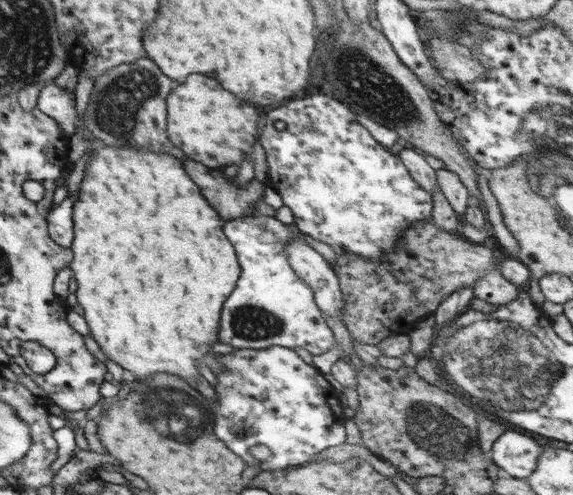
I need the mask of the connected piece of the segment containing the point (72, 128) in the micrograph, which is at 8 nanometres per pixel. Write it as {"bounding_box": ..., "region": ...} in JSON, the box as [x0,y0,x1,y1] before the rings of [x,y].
{"bounding_box":[36,83,78,137],"region":[[[47,83],[38,95],[36,107],[45,112],[45,115],[52,116],[63,128],[64,135],[70,137],[76,133],[78,124],[76,96],[67,89],[55,83]]]}

